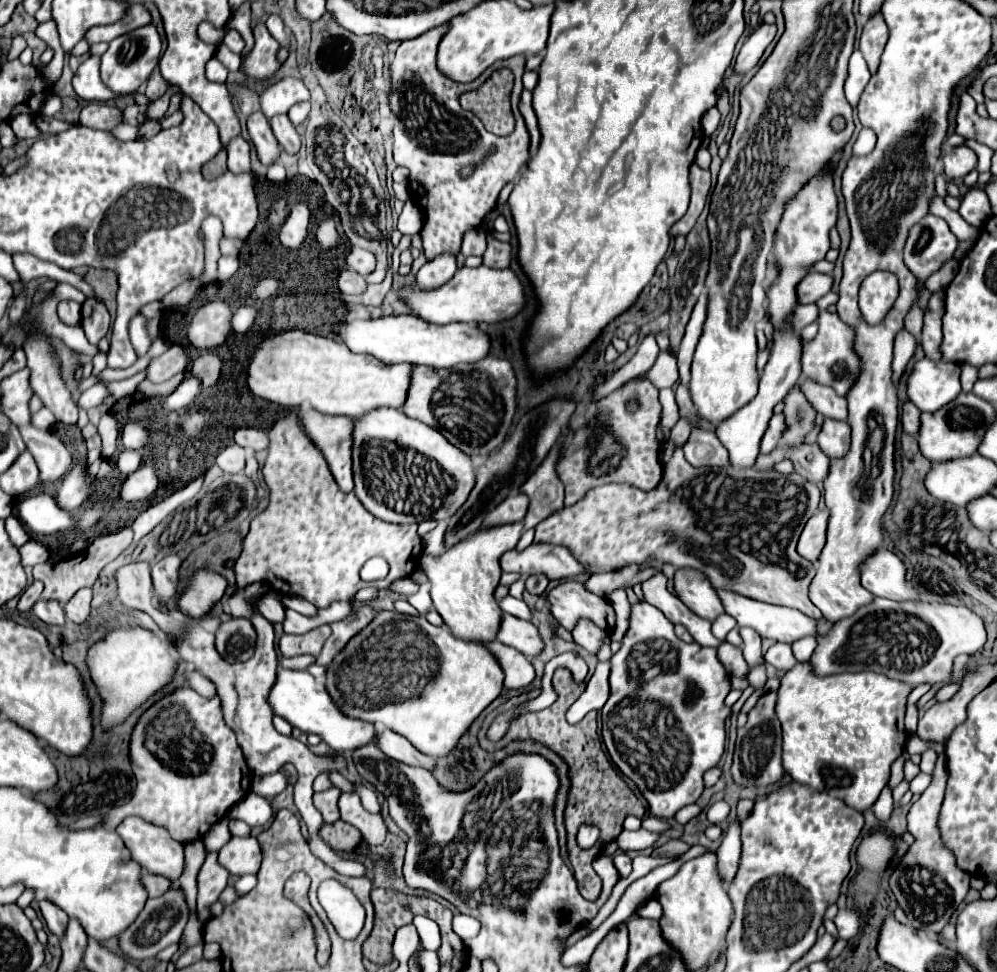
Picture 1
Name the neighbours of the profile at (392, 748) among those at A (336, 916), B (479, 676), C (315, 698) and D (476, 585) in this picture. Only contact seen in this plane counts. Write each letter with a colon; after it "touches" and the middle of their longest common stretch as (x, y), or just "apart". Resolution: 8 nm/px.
A: apart
B: touches (408, 741)
C: touches (375, 735)
D: apart

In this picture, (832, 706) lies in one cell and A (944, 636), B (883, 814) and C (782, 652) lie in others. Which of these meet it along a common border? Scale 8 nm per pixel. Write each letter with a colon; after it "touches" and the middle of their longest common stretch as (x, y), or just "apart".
A: touches (859, 671)
B: touches (878, 797)
C: touches (789, 669)

